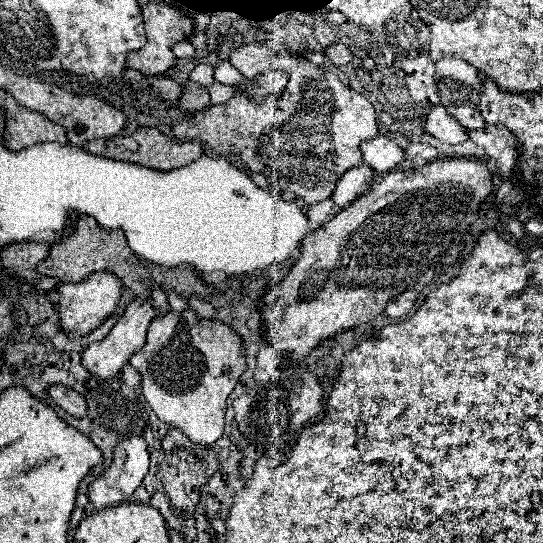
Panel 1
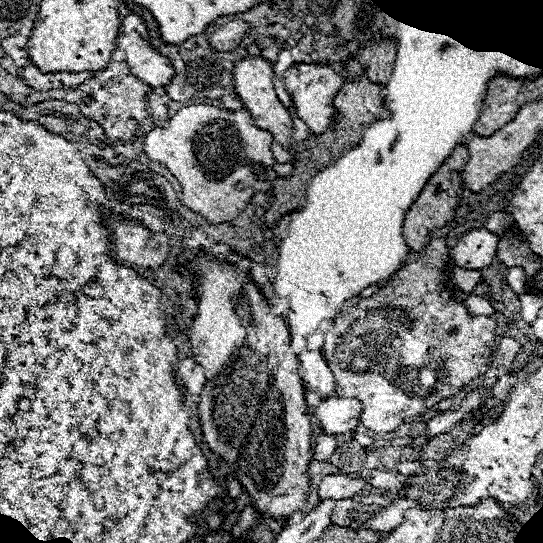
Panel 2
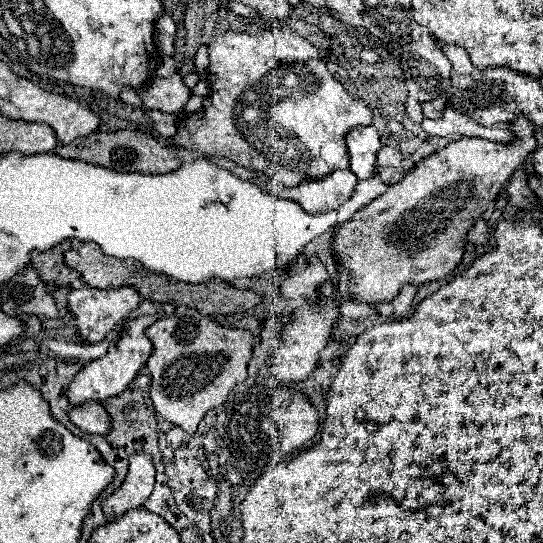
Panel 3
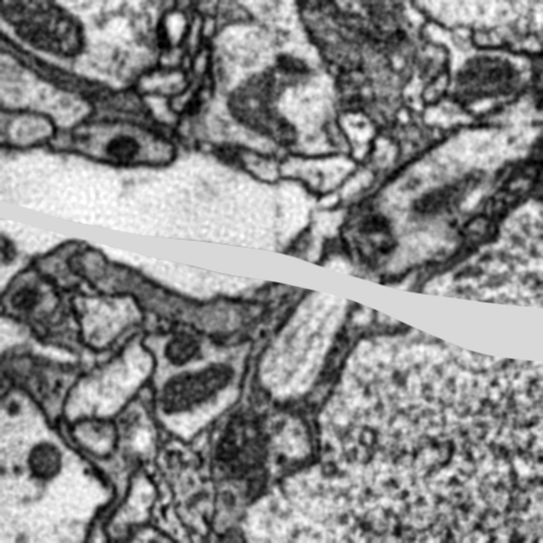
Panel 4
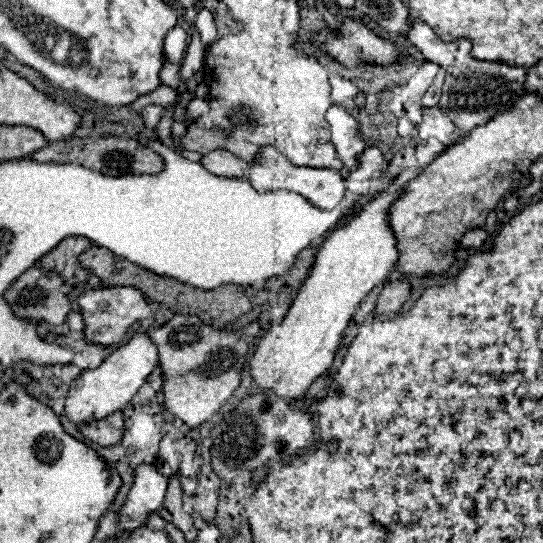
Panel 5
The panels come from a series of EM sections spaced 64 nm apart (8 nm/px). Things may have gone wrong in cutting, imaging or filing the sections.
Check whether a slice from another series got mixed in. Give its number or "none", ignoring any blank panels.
none

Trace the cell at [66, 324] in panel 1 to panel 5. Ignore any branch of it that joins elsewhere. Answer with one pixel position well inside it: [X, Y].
[108, 313]

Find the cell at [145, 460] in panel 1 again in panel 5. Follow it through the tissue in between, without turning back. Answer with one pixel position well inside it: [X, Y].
[149, 489]

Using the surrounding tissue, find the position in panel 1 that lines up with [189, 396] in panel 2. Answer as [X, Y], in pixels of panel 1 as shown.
[419, 296]

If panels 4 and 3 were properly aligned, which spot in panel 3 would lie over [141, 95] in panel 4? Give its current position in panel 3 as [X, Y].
[139, 108]

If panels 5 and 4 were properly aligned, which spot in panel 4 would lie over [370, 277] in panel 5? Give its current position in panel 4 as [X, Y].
[373, 263]

